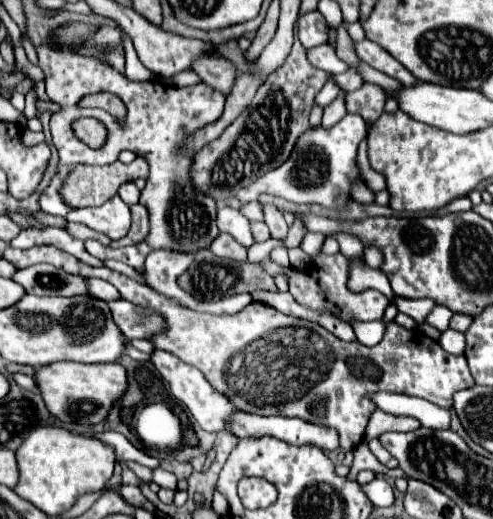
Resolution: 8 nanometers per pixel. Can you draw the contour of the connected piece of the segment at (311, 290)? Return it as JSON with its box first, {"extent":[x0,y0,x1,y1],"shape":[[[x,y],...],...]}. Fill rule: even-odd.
{"extent":[263,233,389,323],"shape":[[[307,233],[303,237],[303,251],[311,257],[311,267],[309,269],[293,269],[293,267],[281,267],[277,263],[273,263],[271,259],[263,259],[263,271],[267,271],[271,277],[275,275],[285,275],[287,283],[289,283],[289,293],[293,295],[293,299],[309,309],[321,309],[321,311],[329,311],[335,317],[343,319],[345,323],[353,323],[353,321],[373,321],[373,319],[381,319],[389,299],[379,293],[379,291],[363,291],[363,293],[351,293],[347,289],[347,277],[349,277],[349,263],[343,255],[338,253],[335,255],[323,255],[321,247],[323,247],[325,235],[323,233]]]}

